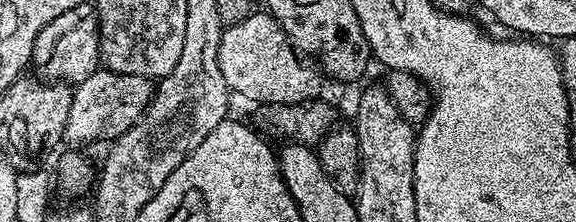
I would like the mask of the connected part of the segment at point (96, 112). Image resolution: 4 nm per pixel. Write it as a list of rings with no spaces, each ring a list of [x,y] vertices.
[[[97,68],[73,89],[64,138],[72,142],[115,142],[144,115],[152,102],[153,93],[153,79],[146,76],[126,76],[107,68]]]

